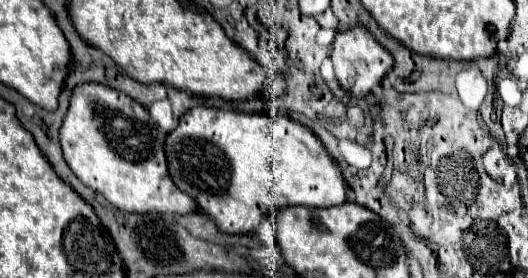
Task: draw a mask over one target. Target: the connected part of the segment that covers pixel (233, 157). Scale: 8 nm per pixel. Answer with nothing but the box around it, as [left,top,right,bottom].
[166,106,348,234]

